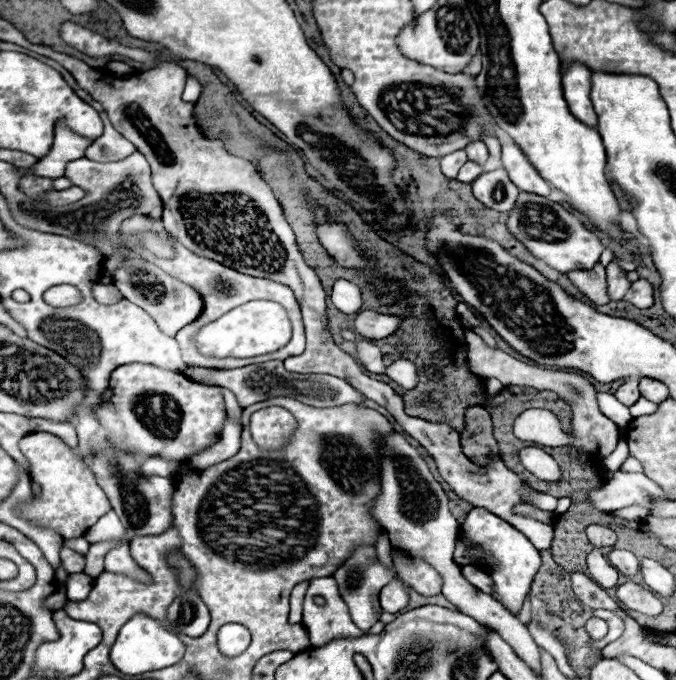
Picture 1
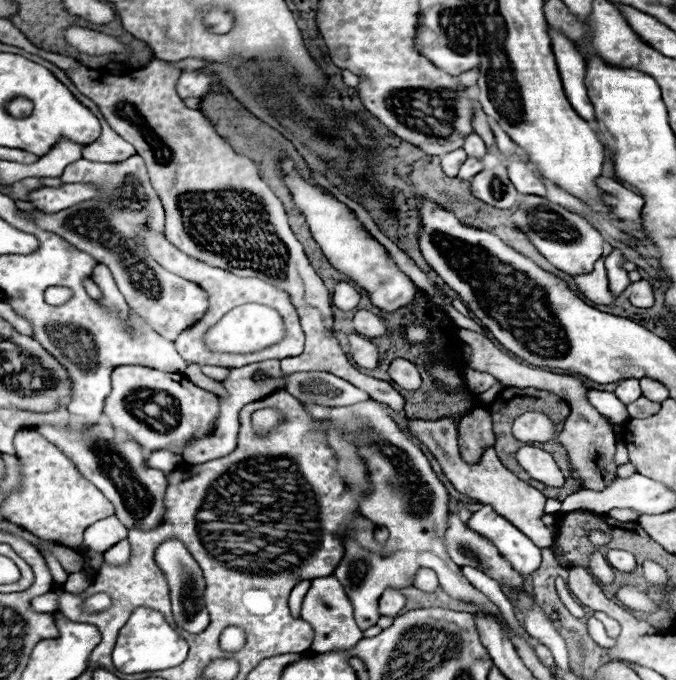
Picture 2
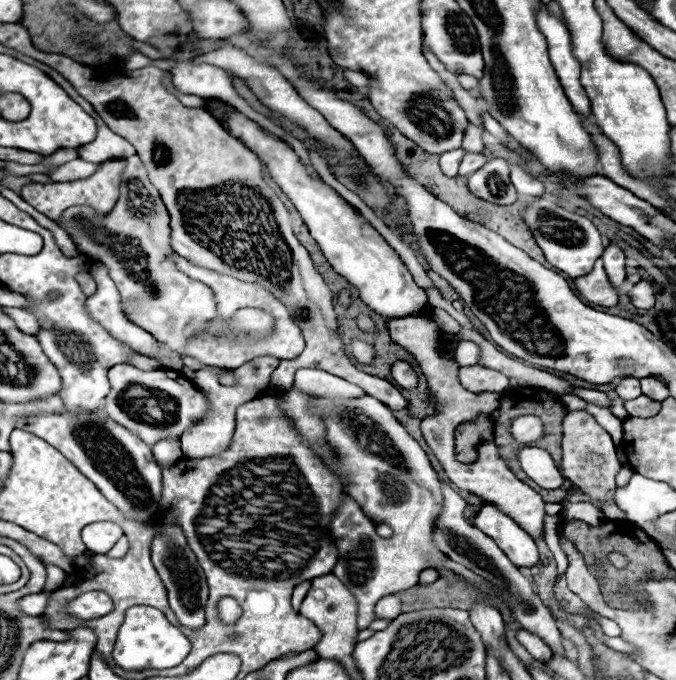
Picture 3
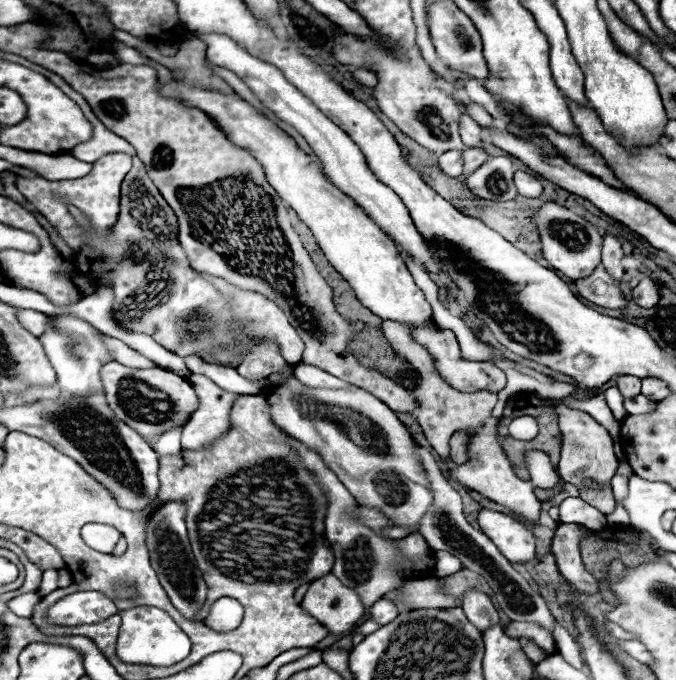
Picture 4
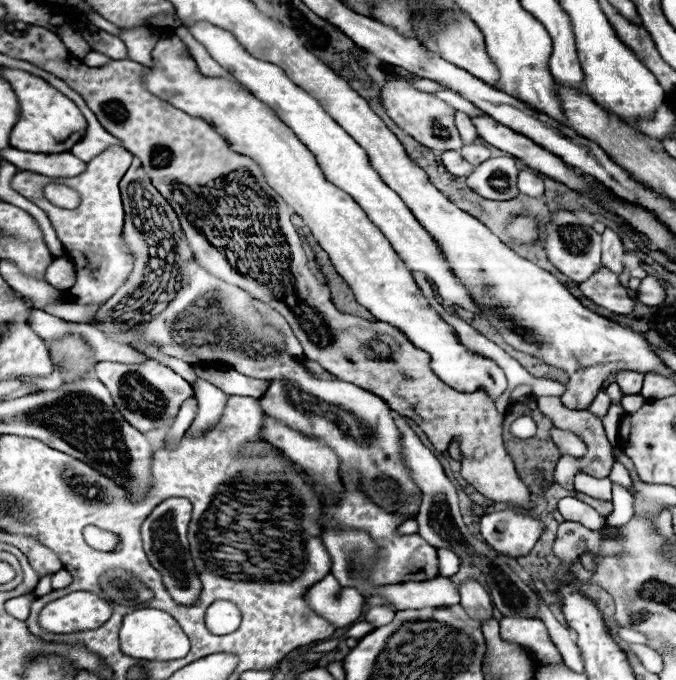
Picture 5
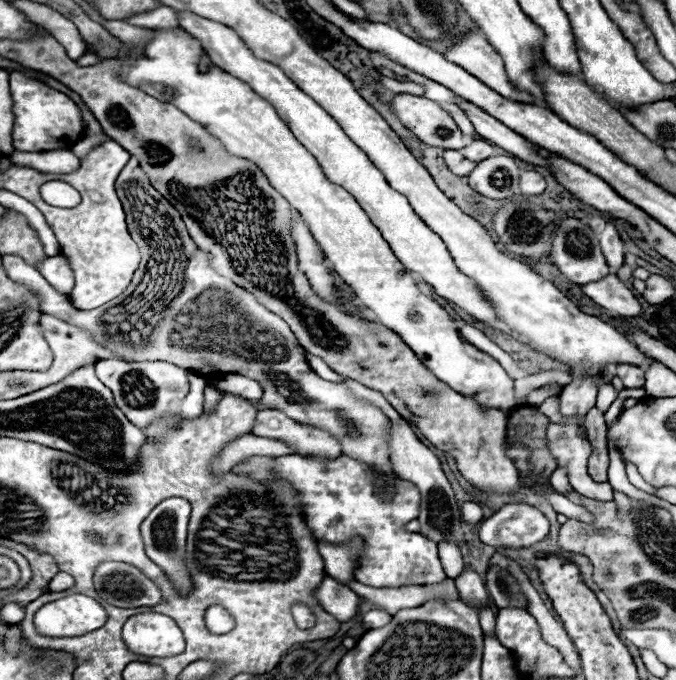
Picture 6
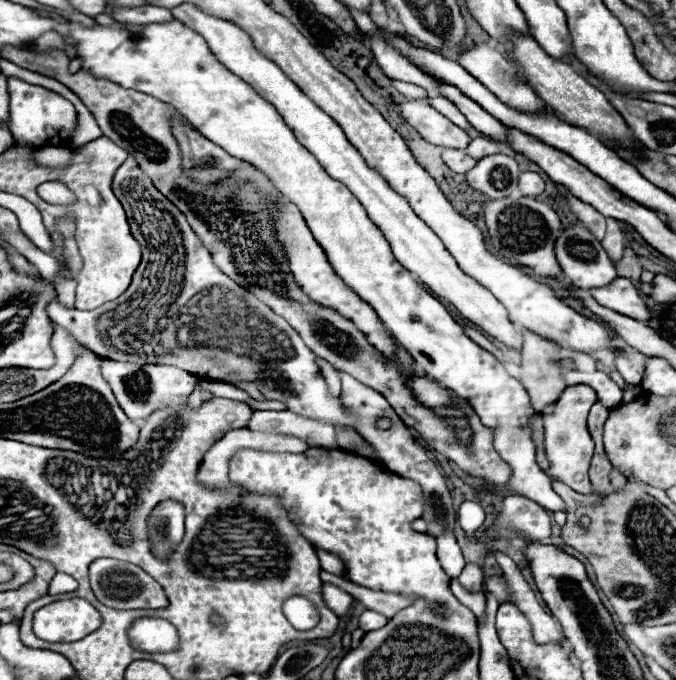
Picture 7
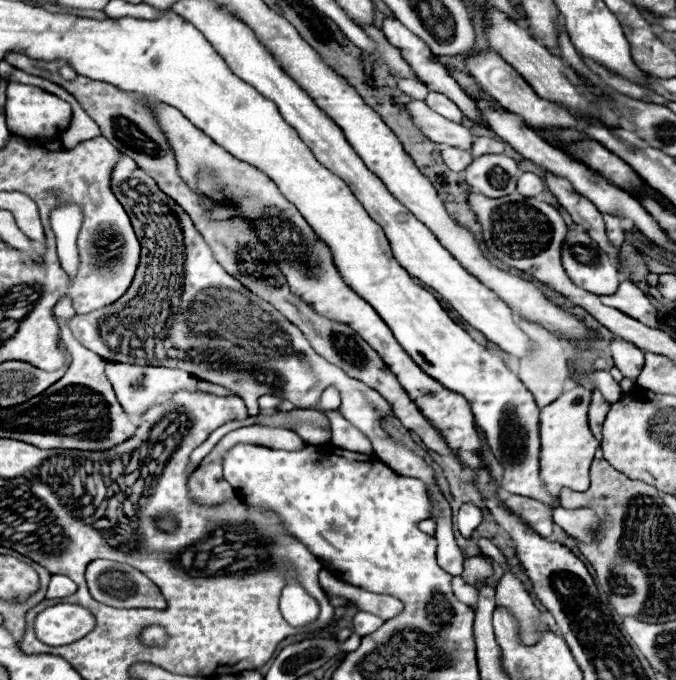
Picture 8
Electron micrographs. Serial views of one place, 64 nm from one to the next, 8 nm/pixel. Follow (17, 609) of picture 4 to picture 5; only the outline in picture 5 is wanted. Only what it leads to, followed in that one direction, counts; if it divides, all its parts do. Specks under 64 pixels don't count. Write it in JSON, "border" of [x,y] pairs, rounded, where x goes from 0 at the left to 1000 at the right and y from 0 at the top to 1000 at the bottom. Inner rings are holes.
{"border":[[[27,876],[27,879],[18,879],[9,885],[9,900],[15,906],[21,906],[24,912],[38,912],[41,909],[41,900],[44,900],[44,885],[50,879],[44,876]]]}

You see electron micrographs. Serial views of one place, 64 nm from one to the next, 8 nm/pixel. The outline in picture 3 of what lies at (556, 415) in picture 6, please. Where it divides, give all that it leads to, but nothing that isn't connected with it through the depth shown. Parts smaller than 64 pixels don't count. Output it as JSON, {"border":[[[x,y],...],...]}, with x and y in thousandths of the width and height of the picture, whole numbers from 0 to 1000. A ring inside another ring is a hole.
{"border":[[[864,603],[839,604],[834,618],[834,644],[831,644],[831,671],[843,676],[843,688],[852,691],[852,715],[873,732],[882,732],[891,744],[891,753],[899,762],[911,762],[911,741],[905,735],[908,703],[920,682],[911,674],[911,659],[905,653],[902,638]]]}

